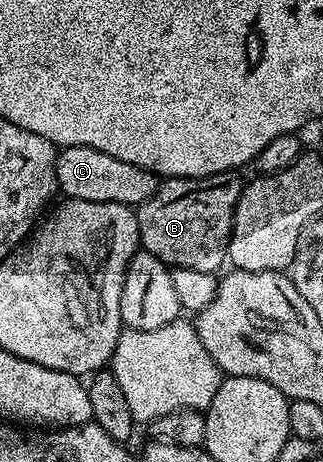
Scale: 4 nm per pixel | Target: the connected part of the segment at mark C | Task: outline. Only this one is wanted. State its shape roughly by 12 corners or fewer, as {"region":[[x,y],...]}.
{"region":[[100,149],[58,151],[66,199],[141,205],[160,179]]}

